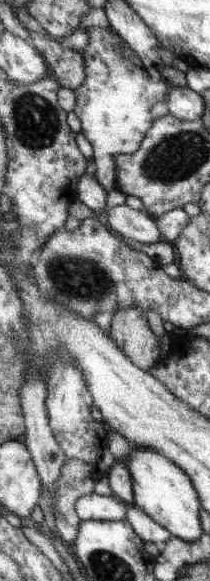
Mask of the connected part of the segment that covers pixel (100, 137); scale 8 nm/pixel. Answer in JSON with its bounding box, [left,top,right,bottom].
[73,28,167,191]

